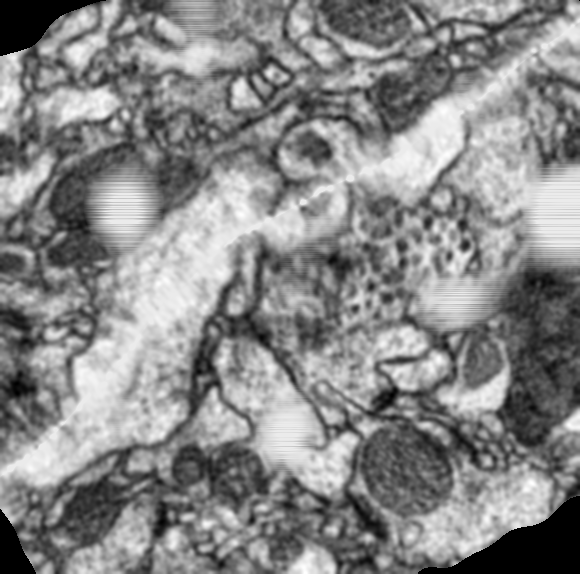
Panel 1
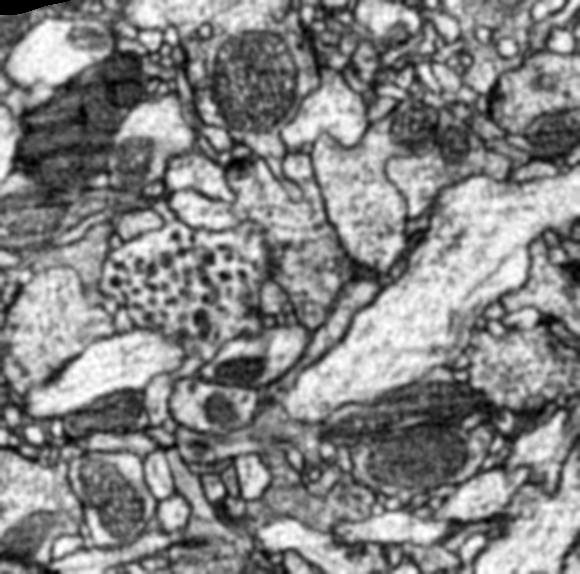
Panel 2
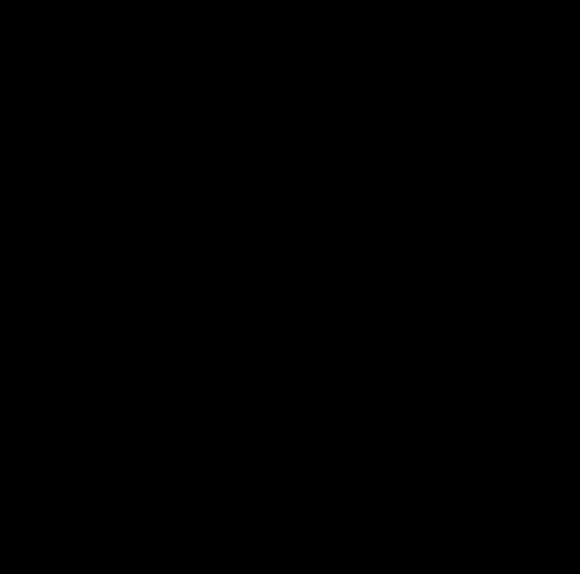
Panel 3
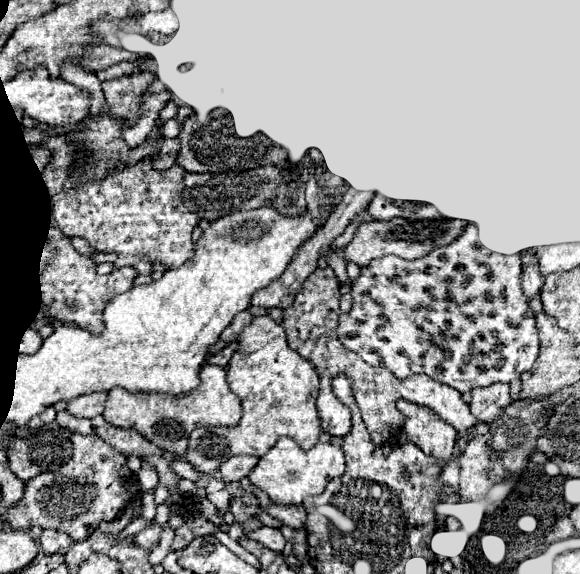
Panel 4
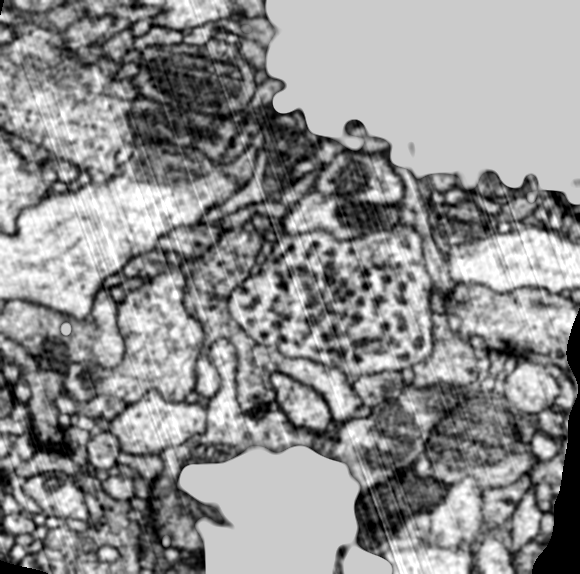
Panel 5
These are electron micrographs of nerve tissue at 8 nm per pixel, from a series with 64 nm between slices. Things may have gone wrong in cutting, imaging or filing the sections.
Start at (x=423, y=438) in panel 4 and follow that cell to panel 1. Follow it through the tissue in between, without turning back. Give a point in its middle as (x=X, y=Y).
(x=436, y=367)

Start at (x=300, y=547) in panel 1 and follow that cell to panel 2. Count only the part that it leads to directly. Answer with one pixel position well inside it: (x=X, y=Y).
(x=394, y=22)

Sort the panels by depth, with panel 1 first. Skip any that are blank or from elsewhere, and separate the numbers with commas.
1, 2, 4, 5

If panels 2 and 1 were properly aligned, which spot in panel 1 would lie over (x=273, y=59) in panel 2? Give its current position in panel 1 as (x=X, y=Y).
(x=398, y=495)

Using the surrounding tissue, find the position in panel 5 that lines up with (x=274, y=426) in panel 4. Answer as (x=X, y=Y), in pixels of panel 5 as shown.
(x=147, y=376)

